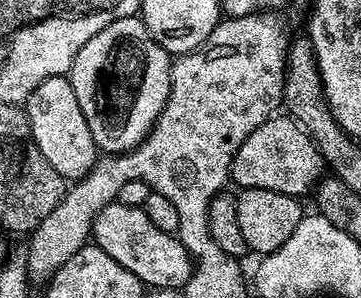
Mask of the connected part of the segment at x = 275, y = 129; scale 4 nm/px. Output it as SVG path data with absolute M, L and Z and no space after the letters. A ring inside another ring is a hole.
M273 115L263 121L248 136L246 143L238 147L232 160L230 181L233 186L240 185L241 190L265 189L300 199L303 193L311 194L317 188L318 182L325 176L326 162L307 129L291 116L280 116Z

